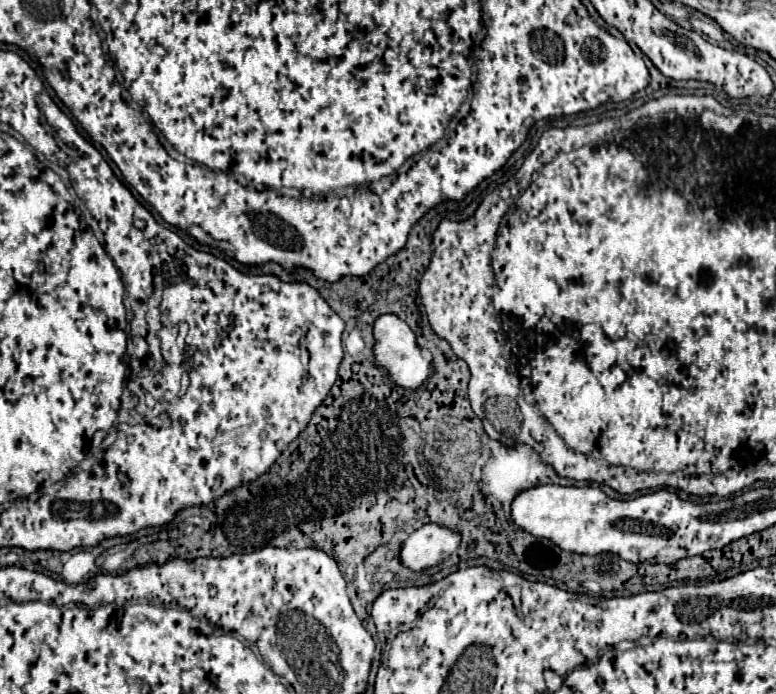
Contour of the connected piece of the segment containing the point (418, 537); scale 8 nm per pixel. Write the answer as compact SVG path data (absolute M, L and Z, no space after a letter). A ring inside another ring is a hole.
M426 524L410 534L408 540L402 544L400 562L412 570L436 566L458 548L460 540L462 538L458 538L454 530L446 530L446 526Z

